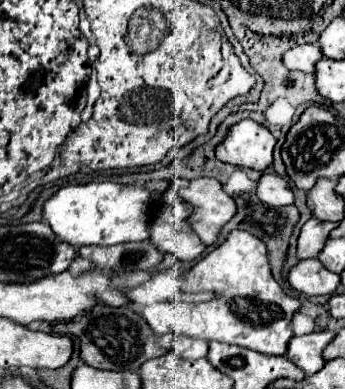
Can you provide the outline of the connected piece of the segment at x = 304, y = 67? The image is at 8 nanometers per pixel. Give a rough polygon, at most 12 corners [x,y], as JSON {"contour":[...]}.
{"contour":[[302,44],[284,52],[288,70],[314,72],[322,58],[318,44]]}

